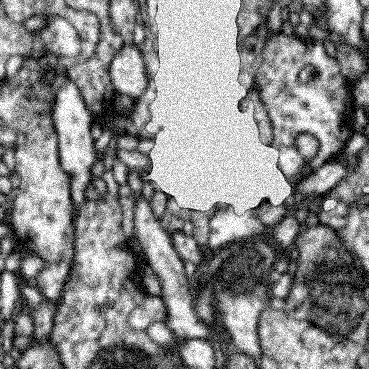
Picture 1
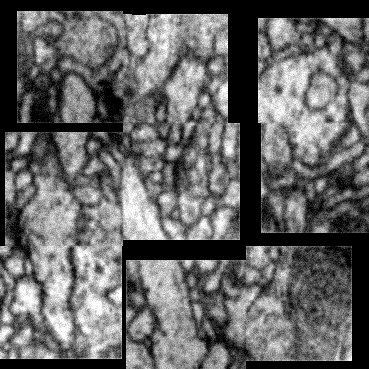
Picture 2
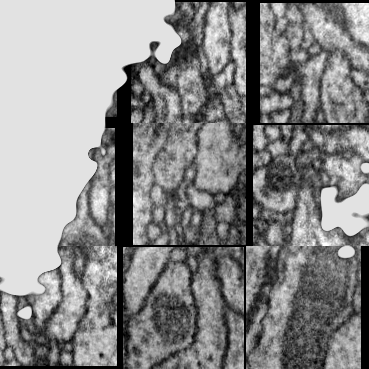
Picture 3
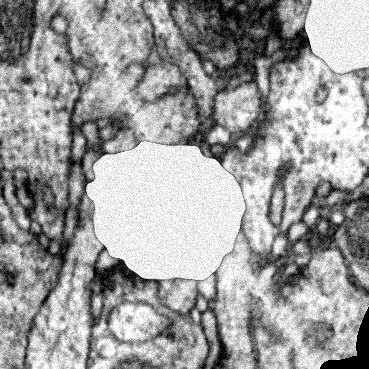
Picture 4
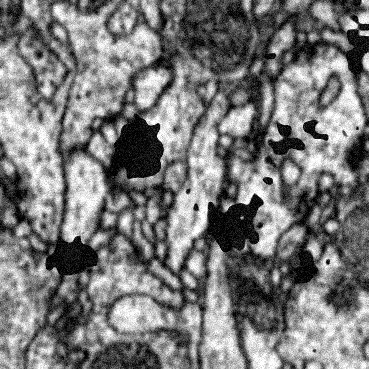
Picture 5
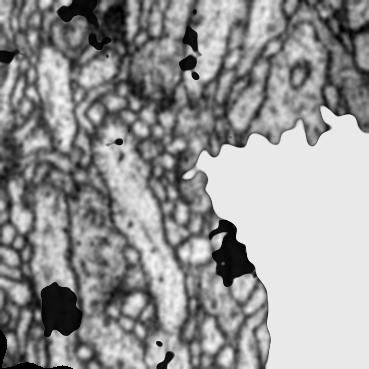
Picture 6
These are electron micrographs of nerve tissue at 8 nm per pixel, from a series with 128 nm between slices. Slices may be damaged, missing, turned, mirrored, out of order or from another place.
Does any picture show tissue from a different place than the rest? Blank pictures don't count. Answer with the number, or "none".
none

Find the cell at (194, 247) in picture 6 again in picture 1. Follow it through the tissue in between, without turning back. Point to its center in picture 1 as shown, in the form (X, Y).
(240, 223)

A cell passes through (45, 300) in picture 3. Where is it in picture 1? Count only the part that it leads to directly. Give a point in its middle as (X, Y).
(77, 149)

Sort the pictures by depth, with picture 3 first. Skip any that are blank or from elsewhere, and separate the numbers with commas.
3, 6, 2, 1, 5, 4

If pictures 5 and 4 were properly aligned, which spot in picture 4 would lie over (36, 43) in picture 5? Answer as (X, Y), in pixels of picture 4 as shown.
(41, 50)

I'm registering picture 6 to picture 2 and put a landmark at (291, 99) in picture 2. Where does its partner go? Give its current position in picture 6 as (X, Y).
(280, 82)

